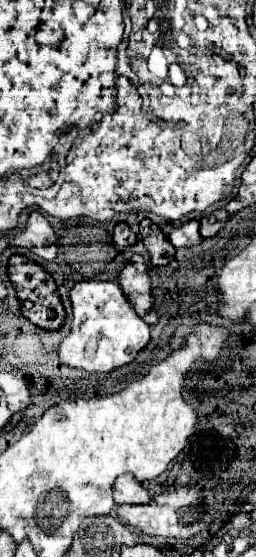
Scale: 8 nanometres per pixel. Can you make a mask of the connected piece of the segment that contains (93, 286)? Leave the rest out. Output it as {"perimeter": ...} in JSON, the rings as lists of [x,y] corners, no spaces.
{"perimeter":[[[75,282],[69,290],[69,300],[73,308],[73,324],[57,348],[57,356],[65,366],[81,368],[93,374],[105,374],[129,364],[135,360],[137,352],[147,346],[149,326],[135,314],[115,282]]]}

